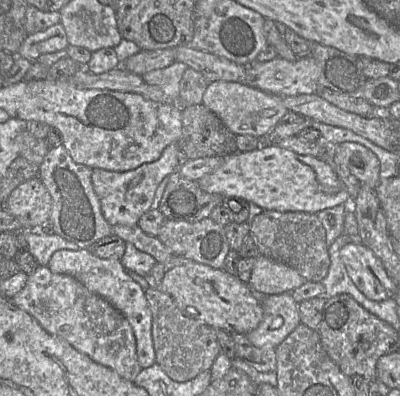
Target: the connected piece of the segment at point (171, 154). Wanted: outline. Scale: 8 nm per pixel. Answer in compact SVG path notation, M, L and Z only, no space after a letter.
M174 142L168 145L160 158L154 162L145 163L139 167L116 172L95 168L92 171L93 189L99 198L101 211L106 221L111 225L135 226L141 216L151 209L156 189L160 182L179 168L179 147Z

